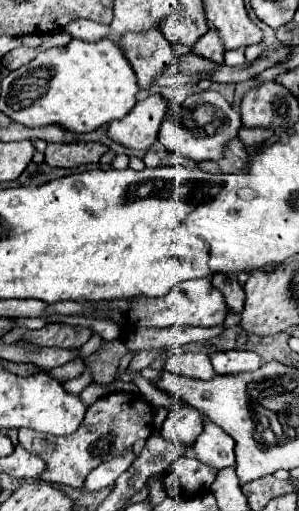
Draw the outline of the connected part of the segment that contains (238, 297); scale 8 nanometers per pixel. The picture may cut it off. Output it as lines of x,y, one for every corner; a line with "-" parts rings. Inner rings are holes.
215,275
215,277
211,277
211,283
225,297
229,313
241,313
243,311
243,301
245,301
243,287
235,279
223,277
223,275

